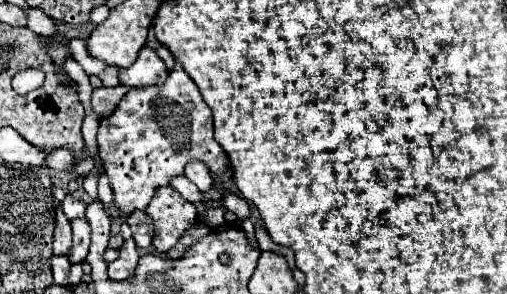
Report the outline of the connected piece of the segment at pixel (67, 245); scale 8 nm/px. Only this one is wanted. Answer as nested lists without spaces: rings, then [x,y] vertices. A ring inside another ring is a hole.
[[[57,208],[55,234],[53,234],[53,254],[69,256],[69,250],[71,250],[71,222],[61,212],[61,208]]]

